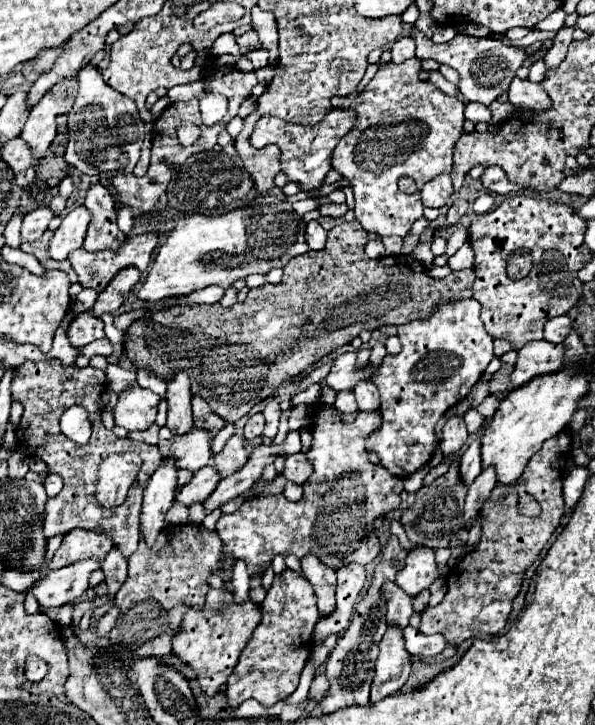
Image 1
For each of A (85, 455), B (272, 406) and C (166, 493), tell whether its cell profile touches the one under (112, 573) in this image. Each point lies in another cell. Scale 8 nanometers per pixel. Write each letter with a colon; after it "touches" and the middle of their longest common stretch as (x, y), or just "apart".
A: touches (121, 551)
B: apart
C: apart

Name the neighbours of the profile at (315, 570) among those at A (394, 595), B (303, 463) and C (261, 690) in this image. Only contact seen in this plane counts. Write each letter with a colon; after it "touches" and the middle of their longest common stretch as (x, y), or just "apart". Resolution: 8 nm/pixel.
A: apart
B: apart
C: touches (313, 593)

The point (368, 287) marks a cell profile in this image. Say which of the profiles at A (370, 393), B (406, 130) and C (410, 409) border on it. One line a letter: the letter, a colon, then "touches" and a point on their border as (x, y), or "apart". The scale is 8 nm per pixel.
A: apart
B: touches (362, 225)
C: touches (421, 316)

